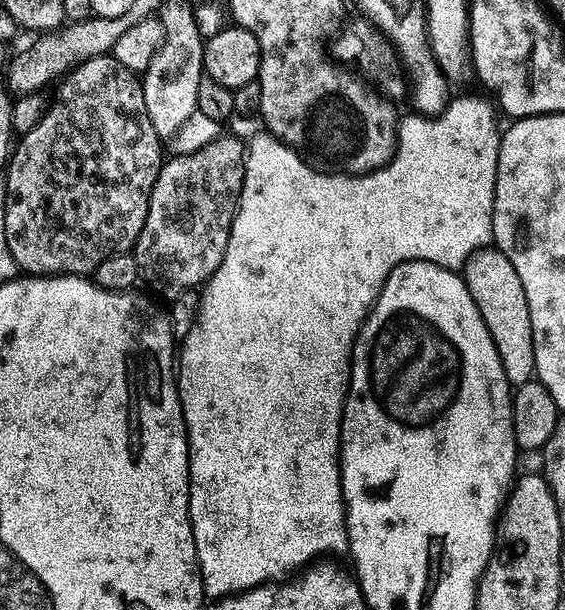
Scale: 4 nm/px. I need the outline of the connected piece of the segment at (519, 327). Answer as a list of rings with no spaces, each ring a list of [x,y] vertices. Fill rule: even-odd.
[[[482,246],[476,248],[465,260],[461,276],[468,286],[472,300],[479,306],[480,316],[491,334],[492,341],[495,342],[496,352],[503,364],[504,376],[510,385],[517,387],[532,379],[536,368],[530,311],[527,310],[526,292],[511,260],[495,246]]]

